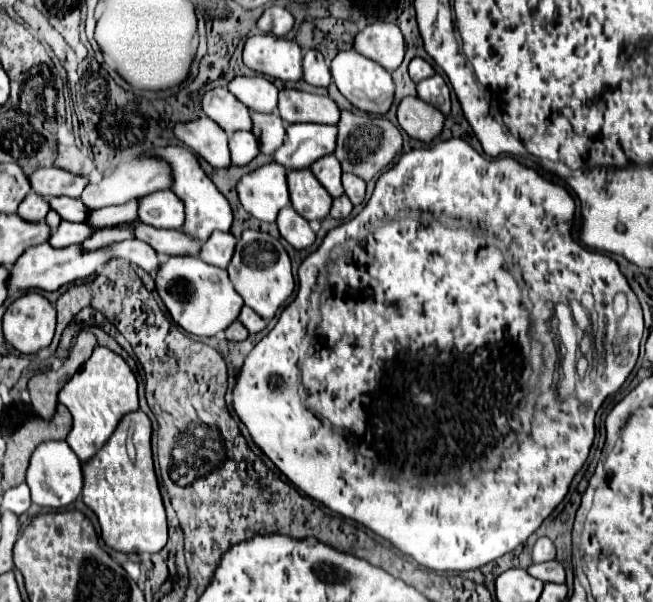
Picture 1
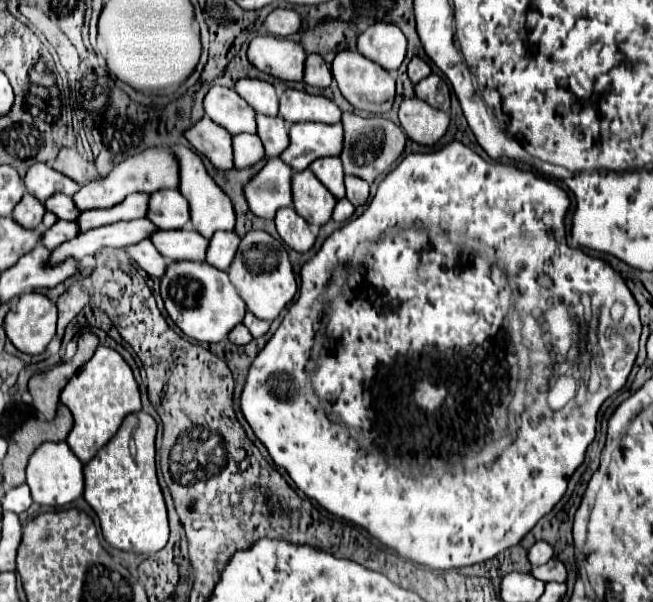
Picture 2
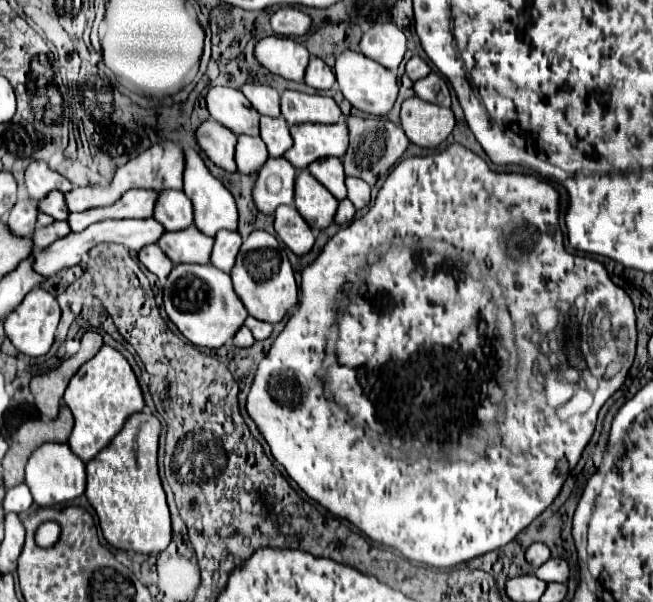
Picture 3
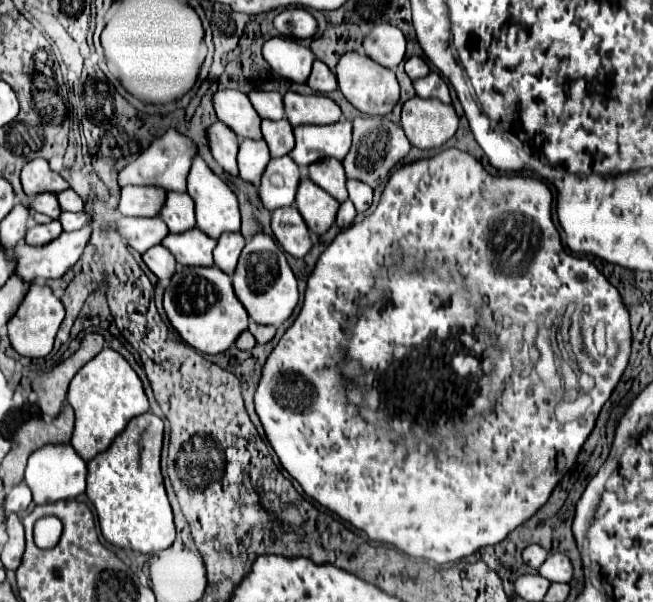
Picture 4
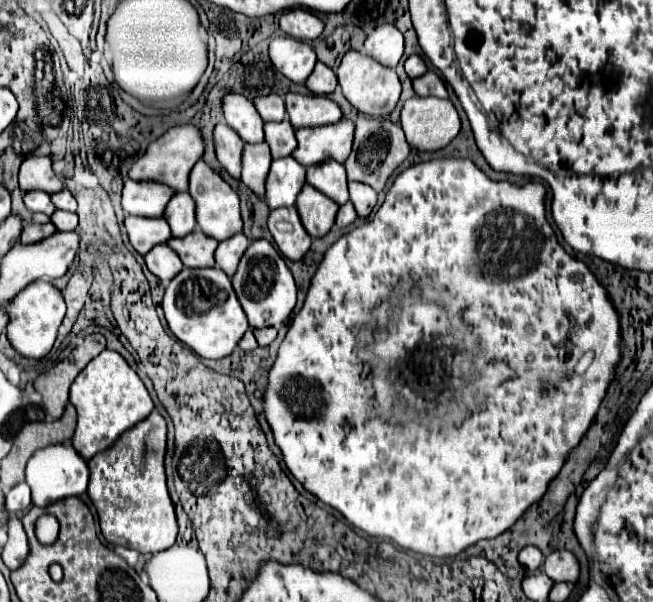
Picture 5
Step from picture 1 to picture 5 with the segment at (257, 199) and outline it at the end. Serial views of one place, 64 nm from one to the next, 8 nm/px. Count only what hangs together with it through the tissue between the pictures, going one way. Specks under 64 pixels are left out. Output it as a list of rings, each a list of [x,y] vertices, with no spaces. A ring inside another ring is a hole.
[[[292,156],[272,162],[266,182],[266,204],[270,210],[280,206],[294,206],[296,196],[306,184],[306,168]]]

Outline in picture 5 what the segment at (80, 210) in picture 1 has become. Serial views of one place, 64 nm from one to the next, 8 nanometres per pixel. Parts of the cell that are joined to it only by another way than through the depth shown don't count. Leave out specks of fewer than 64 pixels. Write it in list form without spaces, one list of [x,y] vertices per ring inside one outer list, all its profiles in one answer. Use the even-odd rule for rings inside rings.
[[[30,190],[30,192],[24,192],[24,204],[30,212],[44,212],[48,216],[54,214],[56,206],[52,204],[50,200],[50,194],[42,192],[42,190]]]

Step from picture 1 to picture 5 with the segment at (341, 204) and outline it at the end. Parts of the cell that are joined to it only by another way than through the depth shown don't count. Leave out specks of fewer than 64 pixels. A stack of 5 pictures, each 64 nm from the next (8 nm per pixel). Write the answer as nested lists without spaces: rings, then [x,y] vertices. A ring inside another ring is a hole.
[[[346,202],[344,206],[340,206],[340,210],[338,210],[338,216],[336,216],[336,226],[338,228],[348,228],[350,224],[354,224],[356,222],[356,210],[354,210],[354,206],[352,206],[352,202]]]

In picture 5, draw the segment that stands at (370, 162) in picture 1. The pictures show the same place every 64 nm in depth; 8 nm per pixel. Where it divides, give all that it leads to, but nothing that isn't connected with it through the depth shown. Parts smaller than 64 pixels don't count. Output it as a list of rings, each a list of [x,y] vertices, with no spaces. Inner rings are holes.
[[[358,118],[354,148],[344,164],[348,172],[348,180],[364,182],[372,186],[376,192],[382,192],[392,172],[406,160],[408,154],[410,154],[410,146],[398,124],[392,124],[388,118]]]

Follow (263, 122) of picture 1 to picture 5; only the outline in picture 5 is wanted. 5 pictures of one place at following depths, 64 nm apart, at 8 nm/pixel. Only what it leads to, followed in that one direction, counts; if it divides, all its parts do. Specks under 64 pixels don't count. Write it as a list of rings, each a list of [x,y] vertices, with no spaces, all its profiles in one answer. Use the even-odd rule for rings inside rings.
[[[288,120],[282,122],[266,122],[264,124],[266,142],[272,150],[272,158],[284,158],[290,156],[296,150],[296,138],[294,128]]]

